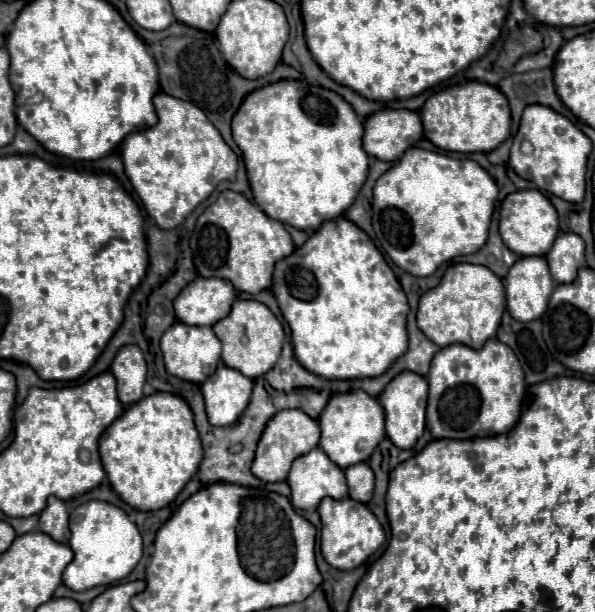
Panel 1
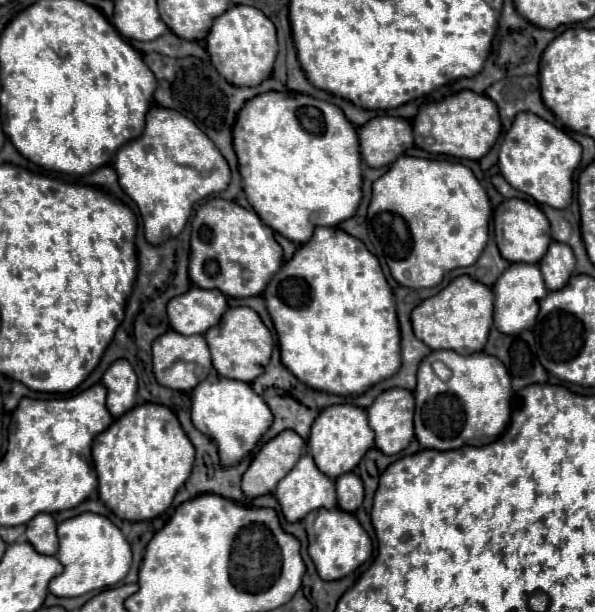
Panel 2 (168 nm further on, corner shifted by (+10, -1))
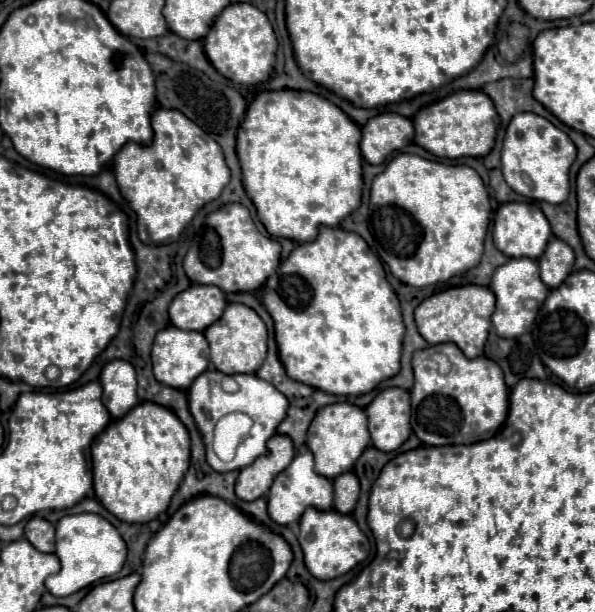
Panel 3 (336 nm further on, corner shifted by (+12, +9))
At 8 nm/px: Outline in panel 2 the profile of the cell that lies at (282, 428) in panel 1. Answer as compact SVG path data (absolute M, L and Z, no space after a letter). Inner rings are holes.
M284 430L282 434L268 440L242 476L244 494L256 498L274 492L276 484L298 462L304 446L306 446L304 438L298 436L294 430Z

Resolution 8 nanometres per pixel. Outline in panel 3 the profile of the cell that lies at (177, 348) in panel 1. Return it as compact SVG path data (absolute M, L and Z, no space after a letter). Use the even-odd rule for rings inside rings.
M168 326L156 334L154 346L152 346L152 366L154 366L154 378L160 384L166 384L176 390L188 390L192 380L200 376L208 368L208 342L202 332L186 332L176 326Z

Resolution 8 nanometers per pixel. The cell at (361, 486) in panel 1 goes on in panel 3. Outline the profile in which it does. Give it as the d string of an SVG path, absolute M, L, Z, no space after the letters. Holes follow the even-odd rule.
M346 472L334 478L334 510L336 512L352 514L358 494L360 494L360 484L352 472Z

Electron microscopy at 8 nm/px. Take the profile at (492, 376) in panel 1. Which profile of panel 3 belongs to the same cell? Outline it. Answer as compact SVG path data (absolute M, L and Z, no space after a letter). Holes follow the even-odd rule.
M438 344L416 350L412 366L412 430L424 444L474 444L500 430L508 414L508 388L496 362L486 356L470 360L456 344Z

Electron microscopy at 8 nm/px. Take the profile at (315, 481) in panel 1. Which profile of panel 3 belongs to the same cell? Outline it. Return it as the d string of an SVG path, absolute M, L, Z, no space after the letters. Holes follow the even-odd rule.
M310 452L296 454L292 464L274 480L266 500L268 500L268 516L280 526L288 526L292 522L298 522L306 508L330 510L333 506L333 482L314 470L314 460Z

